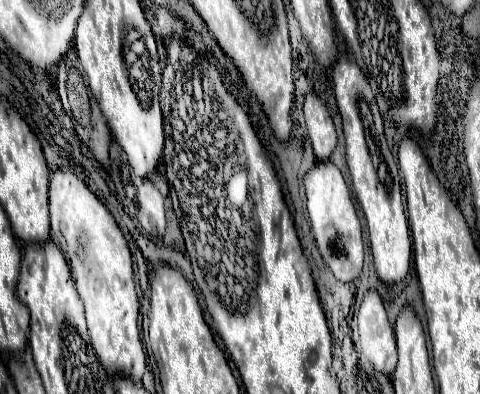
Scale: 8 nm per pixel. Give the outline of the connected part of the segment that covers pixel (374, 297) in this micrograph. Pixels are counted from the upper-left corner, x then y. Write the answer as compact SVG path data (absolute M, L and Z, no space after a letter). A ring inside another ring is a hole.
M369 291L365 295L357 317L363 355L377 371L391 377L397 365L397 345L393 327L389 325L383 301L377 291Z

